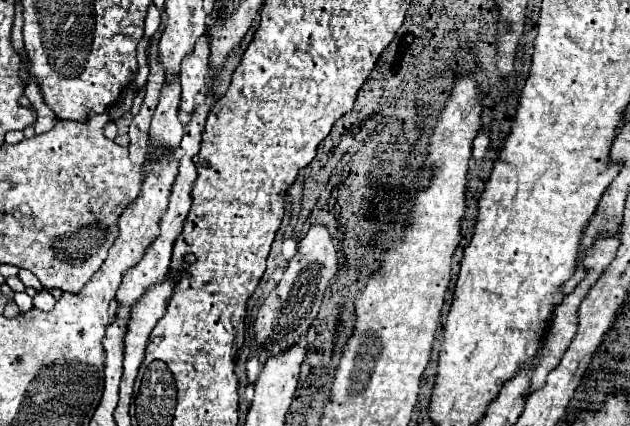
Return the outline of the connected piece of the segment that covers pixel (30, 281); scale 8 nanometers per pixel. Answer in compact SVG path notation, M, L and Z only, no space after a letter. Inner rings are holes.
M19 269L19 279L25 283L25 287L33 287L37 291L43 289L43 285L39 283L39 279L31 271L27 271L27 269Z

